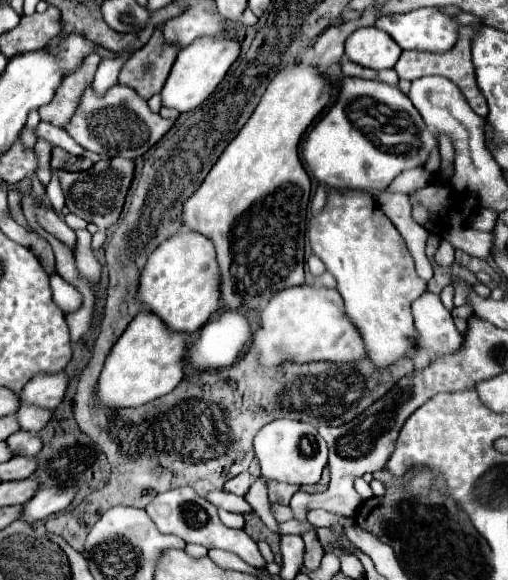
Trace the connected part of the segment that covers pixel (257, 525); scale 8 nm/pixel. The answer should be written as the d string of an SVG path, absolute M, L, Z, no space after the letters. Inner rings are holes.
M251 511L249 515L245 515L245 533L253 539L253 541L267 541L269 547L273 549L273 555L275 555L275 563L281 561L281 555L279 555L279 539L277 539L277 533L269 531L265 527L265 523L259 519L259 515L255 511Z

